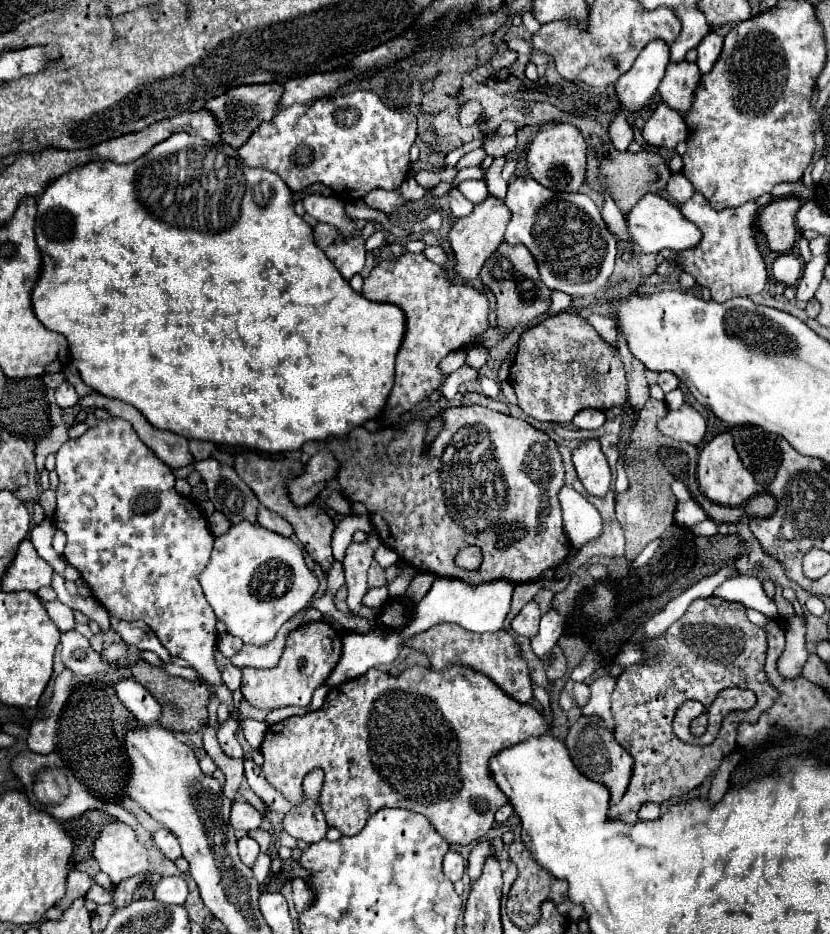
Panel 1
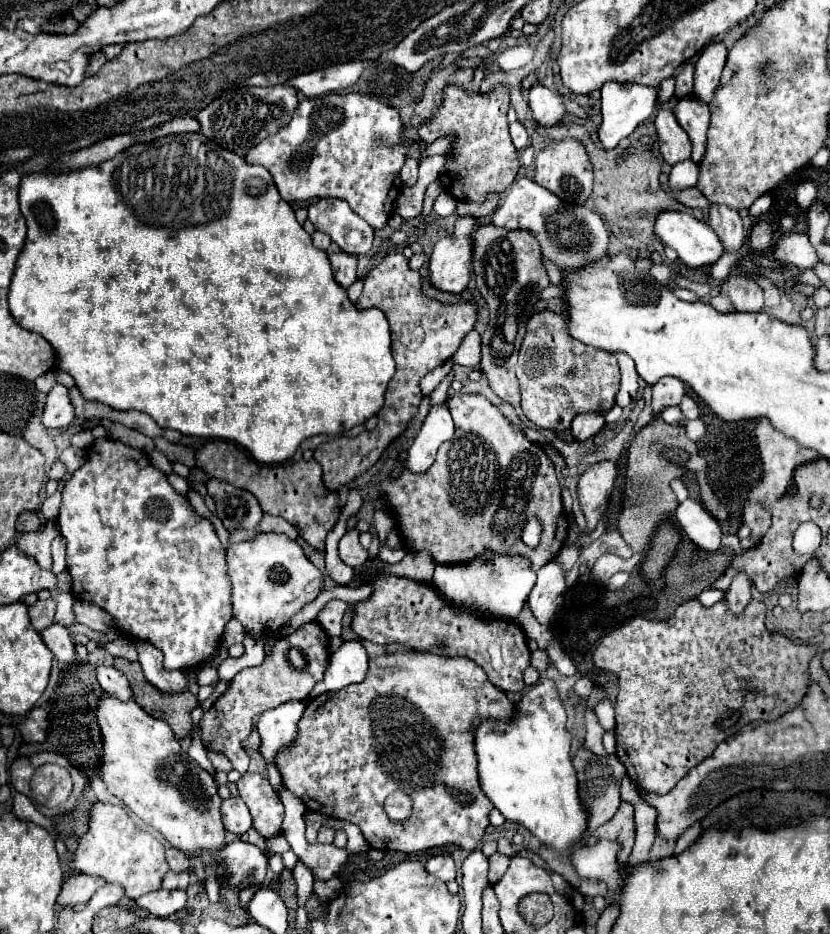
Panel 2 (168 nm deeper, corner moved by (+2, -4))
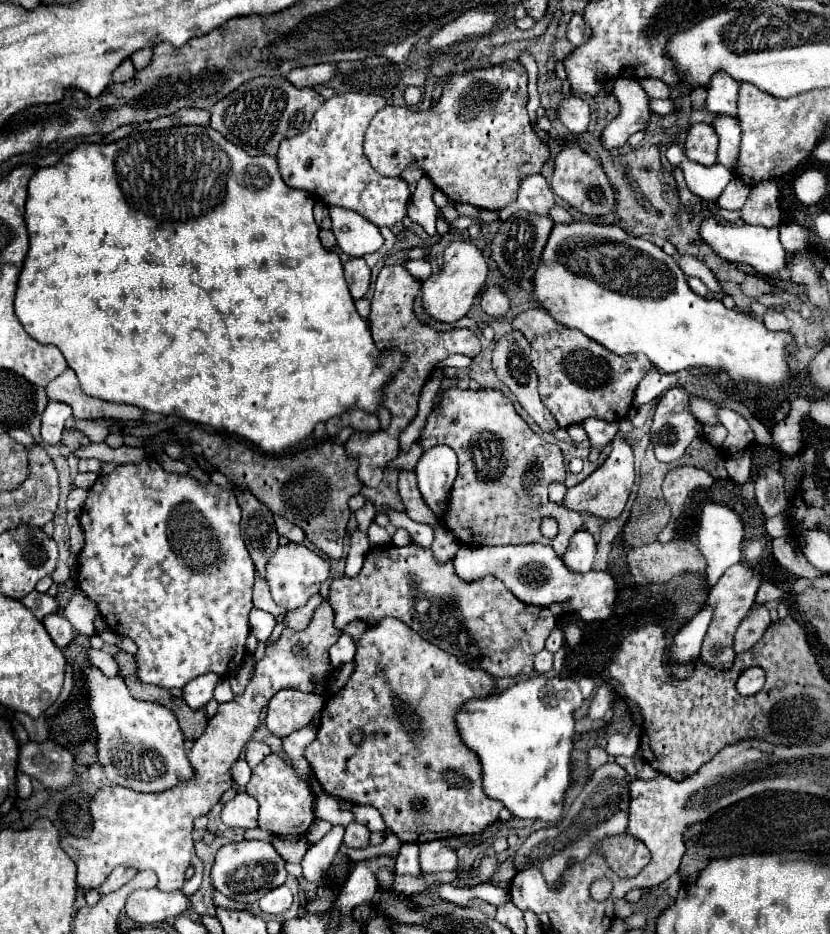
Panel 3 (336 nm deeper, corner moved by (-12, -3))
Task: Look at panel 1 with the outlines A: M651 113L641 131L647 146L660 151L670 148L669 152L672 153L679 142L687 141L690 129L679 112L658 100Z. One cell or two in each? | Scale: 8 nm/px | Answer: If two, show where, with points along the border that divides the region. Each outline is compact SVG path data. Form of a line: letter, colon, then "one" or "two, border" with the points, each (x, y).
A: one

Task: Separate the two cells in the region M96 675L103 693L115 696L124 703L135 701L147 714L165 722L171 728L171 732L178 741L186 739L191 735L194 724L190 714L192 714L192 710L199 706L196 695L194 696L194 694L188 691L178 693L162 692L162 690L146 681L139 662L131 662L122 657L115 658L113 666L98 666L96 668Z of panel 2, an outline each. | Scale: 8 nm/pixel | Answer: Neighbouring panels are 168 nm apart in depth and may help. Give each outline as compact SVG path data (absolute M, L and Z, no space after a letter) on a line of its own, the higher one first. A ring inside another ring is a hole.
M118 657L114 659L113 666L128 679L128 682L131 684L131 691L133 691L135 696L135 702L140 708L143 708L145 712L153 716L153 718L165 722L165 724L171 728L171 732L178 741L186 739L191 735L194 724L190 714L192 714L192 710L199 706L198 697L196 695L194 696L194 694L188 691L178 693L162 692L162 690L159 690L153 684L149 684L148 681L146 681L141 665L137 661L131 662L125 658Z
M100 665L96 668L96 675L103 693L115 696L124 703L135 701L131 684L115 666Z

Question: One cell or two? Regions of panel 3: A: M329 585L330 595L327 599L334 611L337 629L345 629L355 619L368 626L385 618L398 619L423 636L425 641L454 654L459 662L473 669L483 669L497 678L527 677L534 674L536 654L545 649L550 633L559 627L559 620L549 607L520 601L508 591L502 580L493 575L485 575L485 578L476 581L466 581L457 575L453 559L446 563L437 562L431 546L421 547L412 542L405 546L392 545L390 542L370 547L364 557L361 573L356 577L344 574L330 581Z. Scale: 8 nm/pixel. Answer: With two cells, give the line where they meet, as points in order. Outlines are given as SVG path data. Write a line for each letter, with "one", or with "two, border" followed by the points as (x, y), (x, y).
A: one

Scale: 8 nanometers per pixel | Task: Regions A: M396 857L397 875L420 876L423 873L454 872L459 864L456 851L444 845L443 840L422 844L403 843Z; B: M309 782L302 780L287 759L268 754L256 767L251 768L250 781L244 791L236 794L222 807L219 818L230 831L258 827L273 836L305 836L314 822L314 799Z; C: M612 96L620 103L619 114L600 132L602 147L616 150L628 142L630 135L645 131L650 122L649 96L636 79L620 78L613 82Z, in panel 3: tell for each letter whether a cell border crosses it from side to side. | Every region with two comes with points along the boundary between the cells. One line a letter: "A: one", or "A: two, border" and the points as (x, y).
A: two, border (419, 844), (418, 862), (419, 868), (423, 872)
B: two, border (244, 790), (257, 803), (256, 820), (258, 826)
C: one

